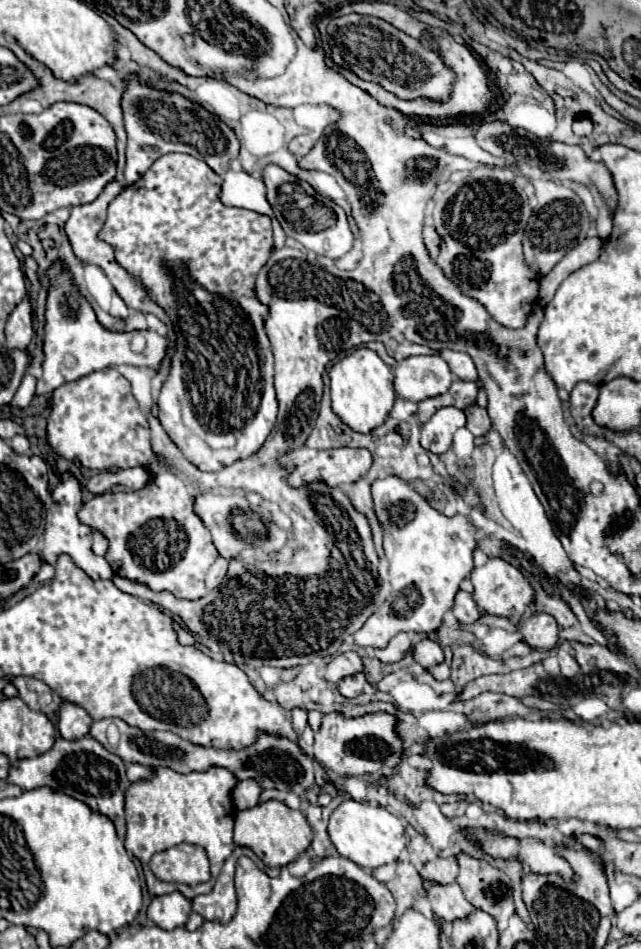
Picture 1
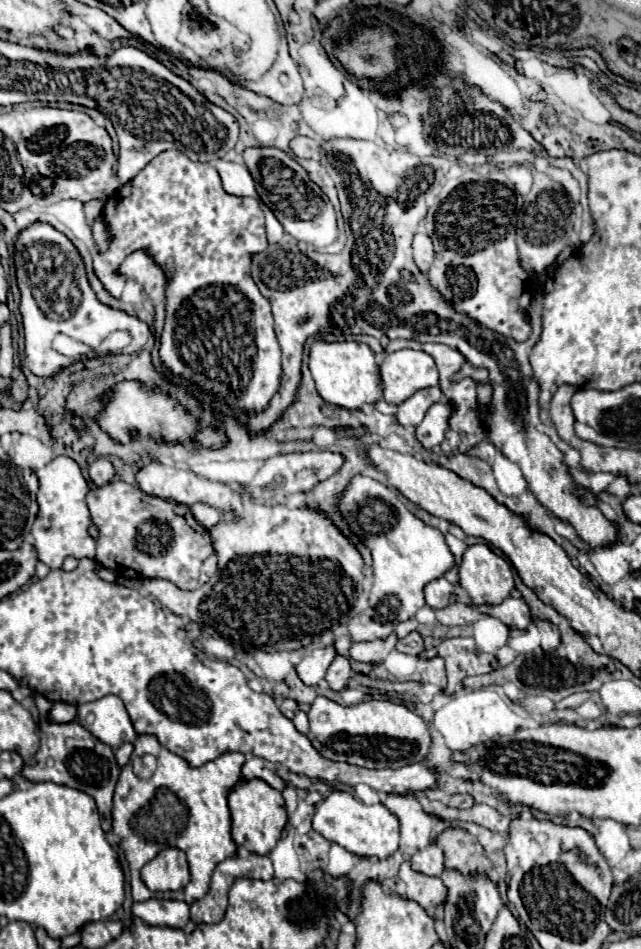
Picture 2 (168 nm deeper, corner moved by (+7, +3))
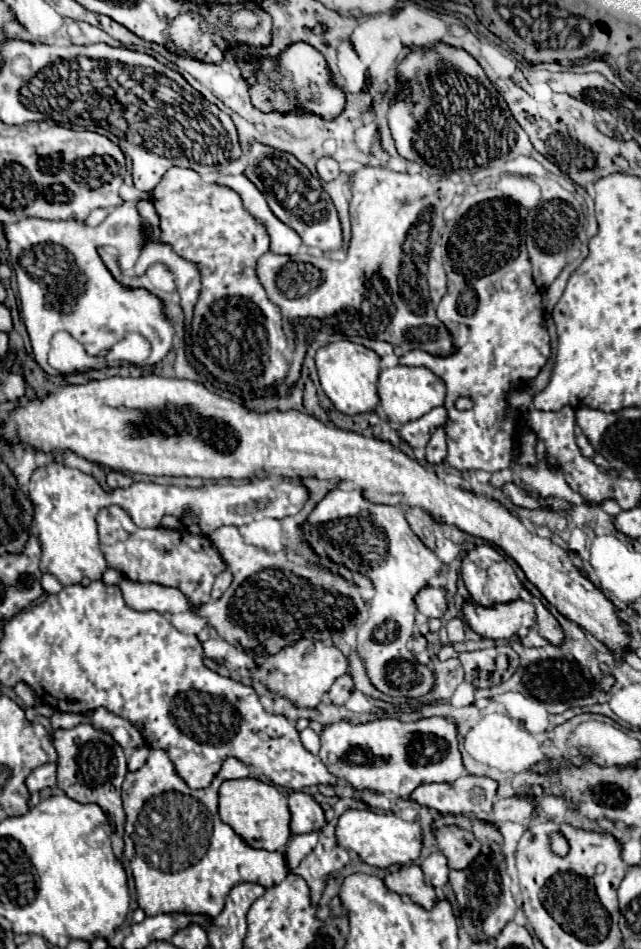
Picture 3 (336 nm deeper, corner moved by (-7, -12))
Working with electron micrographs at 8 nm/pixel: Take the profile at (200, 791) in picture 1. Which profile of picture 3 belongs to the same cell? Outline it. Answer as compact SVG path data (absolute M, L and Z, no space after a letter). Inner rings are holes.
M150 748L146 764L134 774L128 772L122 784L122 802L126 810L126 834L134 840L134 858L130 860L132 876L138 892L138 906L146 916L156 914L202 914L216 918L222 908L230 888L238 882L256 882L264 888L280 884L288 876L288 866L282 852L268 852L250 848L228 824L218 816L218 788L224 780L236 780L250 776L246 764L238 758L226 758L220 772L208 788L192 790L176 772L170 758L160 748Z

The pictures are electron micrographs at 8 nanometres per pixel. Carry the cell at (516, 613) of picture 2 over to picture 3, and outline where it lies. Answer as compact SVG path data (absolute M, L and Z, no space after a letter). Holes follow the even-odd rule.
M514 600L508 604L496 604L492 608L482 608L472 602L462 608L468 626L484 638L504 640L512 638L520 628L534 628L534 606L524 600Z

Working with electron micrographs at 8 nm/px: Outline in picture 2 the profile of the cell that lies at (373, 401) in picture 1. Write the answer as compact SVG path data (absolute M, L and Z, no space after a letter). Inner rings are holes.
M314 341L310 347L308 367L316 381L316 389L324 401L346 409L360 409L364 403L376 403L382 397L378 363L374 351L356 341Z

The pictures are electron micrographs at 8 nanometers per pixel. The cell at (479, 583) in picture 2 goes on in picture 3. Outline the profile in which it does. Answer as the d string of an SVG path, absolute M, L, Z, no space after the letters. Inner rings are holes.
M488 544L476 546L468 556L462 560L462 580L474 600L474 604L482 604L484 608L490 608L490 604L508 604L520 598L522 584L512 568L512 564L502 556L496 548Z

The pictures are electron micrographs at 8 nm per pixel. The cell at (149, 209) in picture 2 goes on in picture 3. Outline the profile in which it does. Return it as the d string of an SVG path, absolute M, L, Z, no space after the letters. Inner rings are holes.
M170 168L162 182L152 190L152 204L160 216L158 242L170 244L178 256L196 264L202 278L202 290L190 324L190 350L194 358L202 362L202 366L216 380L238 388L242 394L282 384L288 376L288 362L284 358L288 342L282 332L282 316L280 308L268 300L266 290L256 274L258 258L270 250L270 236L266 226L250 216L242 204L242 198L232 188L220 186L216 182L204 182L200 174L190 168Z

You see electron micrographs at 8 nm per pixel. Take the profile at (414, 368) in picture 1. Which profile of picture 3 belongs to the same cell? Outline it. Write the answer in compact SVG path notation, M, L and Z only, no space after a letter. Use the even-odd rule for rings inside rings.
M396 366L396 368L388 368L388 370L380 372L378 396L380 396L380 406L386 412L388 420L392 424L406 424L410 420L424 416L432 408L442 406L444 398L446 398L446 386L428 368Z

